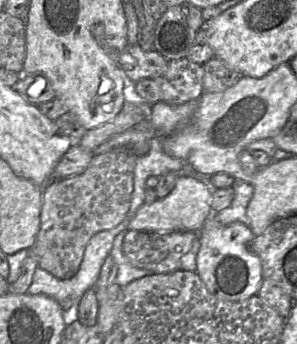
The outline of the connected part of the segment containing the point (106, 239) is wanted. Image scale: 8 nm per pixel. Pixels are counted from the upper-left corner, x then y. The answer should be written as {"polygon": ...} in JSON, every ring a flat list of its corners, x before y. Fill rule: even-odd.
{"polygon":[[124,219,116,228,111,230,101,231,93,235,88,242,82,262,79,266,77,273,69,279,59,279,44,269,37,267,31,284,27,293,31,295,43,294,55,299,66,313,71,313,76,308,83,294,89,290,94,289,101,267,107,256,110,255,115,237,127,228,124,228,129,219]]}

